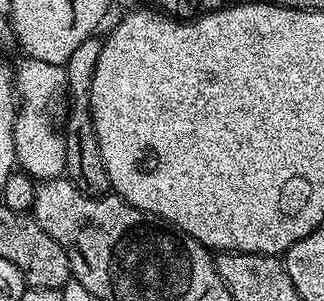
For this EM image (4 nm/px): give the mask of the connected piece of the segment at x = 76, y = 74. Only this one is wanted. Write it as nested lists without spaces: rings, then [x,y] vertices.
[[[100,36],[88,37],[83,43],[79,43],[79,47],[75,47],[71,59],[63,66],[67,97],[69,95],[69,114],[65,117],[65,129],[63,128],[66,143],[64,176],[76,189],[83,191],[88,197],[103,197],[110,192],[107,167],[103,163],[103,155],[99,151],[99,139],[95,135],[95,123],[91,119],[89,110],[91,79],[95,75],[95,63],[99,63],[101,43]]]

